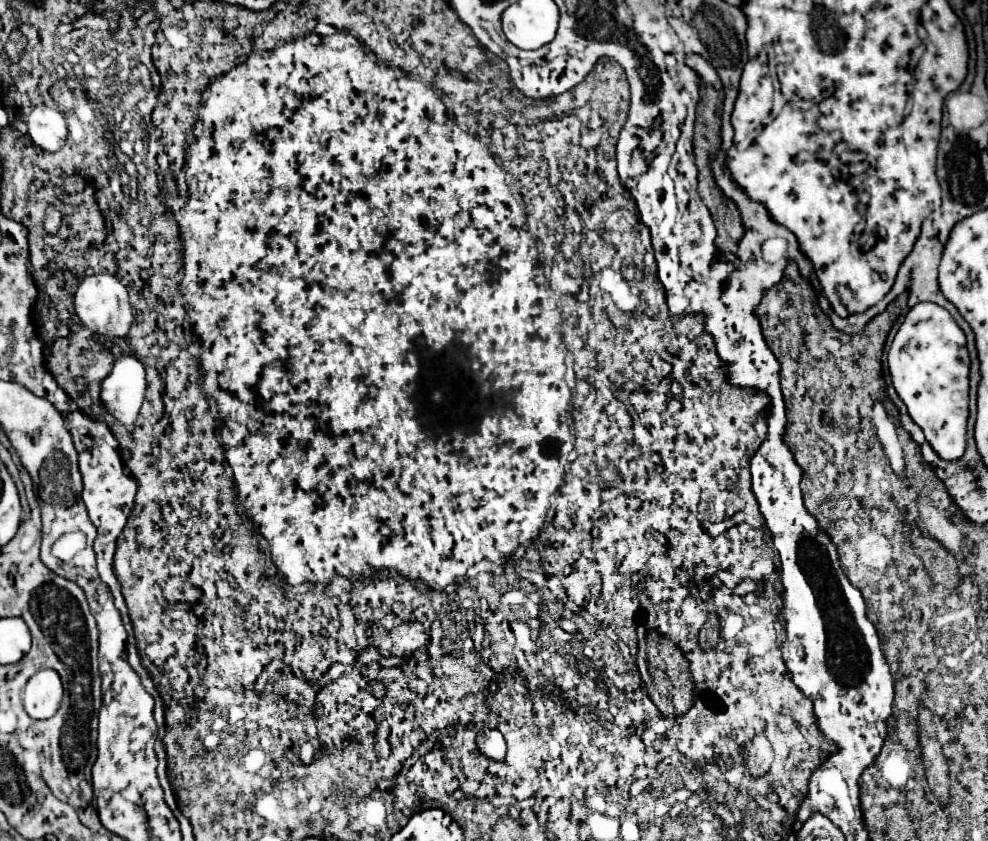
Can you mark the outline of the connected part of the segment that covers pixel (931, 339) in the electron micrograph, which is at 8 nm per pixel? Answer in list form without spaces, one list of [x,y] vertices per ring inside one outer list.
[[[917,303],[899,328],[889,351],[891,383],[907,405],[909,417],[923,429],[927,443],[943,461],[957,461],[967,447],[969,369],[967,337],[951,313],[935,303]]]

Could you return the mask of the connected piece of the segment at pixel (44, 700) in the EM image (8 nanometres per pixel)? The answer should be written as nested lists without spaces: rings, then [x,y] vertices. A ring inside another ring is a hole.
[[[53,669],[35,673],[23,691],[23,707],[33,719],[49,719],[57,713],[63,697],[63,685]]]

